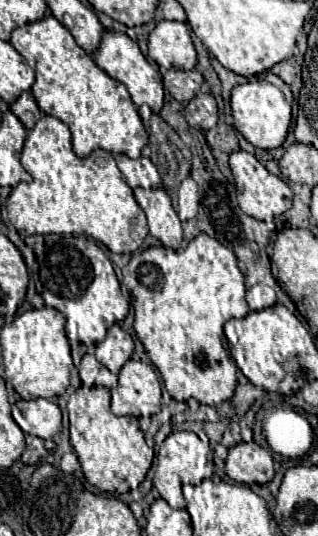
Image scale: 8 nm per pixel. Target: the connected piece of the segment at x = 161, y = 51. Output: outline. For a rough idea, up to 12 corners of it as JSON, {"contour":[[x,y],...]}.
{"contour":[[160,21],[148,55],[160,69],[192,69],[186,23]]}

